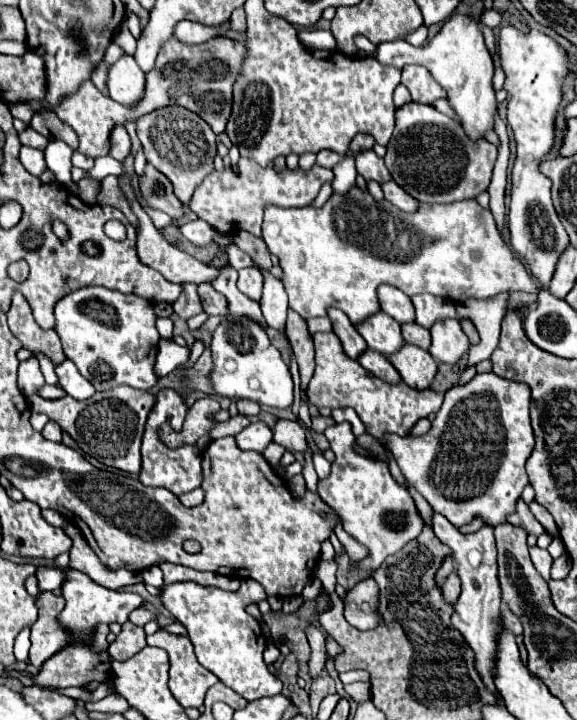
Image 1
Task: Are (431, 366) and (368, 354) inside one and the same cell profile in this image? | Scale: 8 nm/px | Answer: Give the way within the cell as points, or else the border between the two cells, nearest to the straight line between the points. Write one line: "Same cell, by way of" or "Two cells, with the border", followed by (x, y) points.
Two cells, with the border (387, 356), (387, 359), (393, 364), (393, 367), (397, 369), (399, 375), (401, 375), (402, 380)

